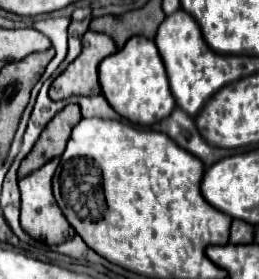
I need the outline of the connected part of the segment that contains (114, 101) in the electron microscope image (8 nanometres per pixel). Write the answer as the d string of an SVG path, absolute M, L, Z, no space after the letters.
M131 37L123 49L103 59L99 65L99 81L103 97L121 117L129 119L131 123L153 125L155 121L165 119L175 107L165 65L161 61L157 45L151 39Z

